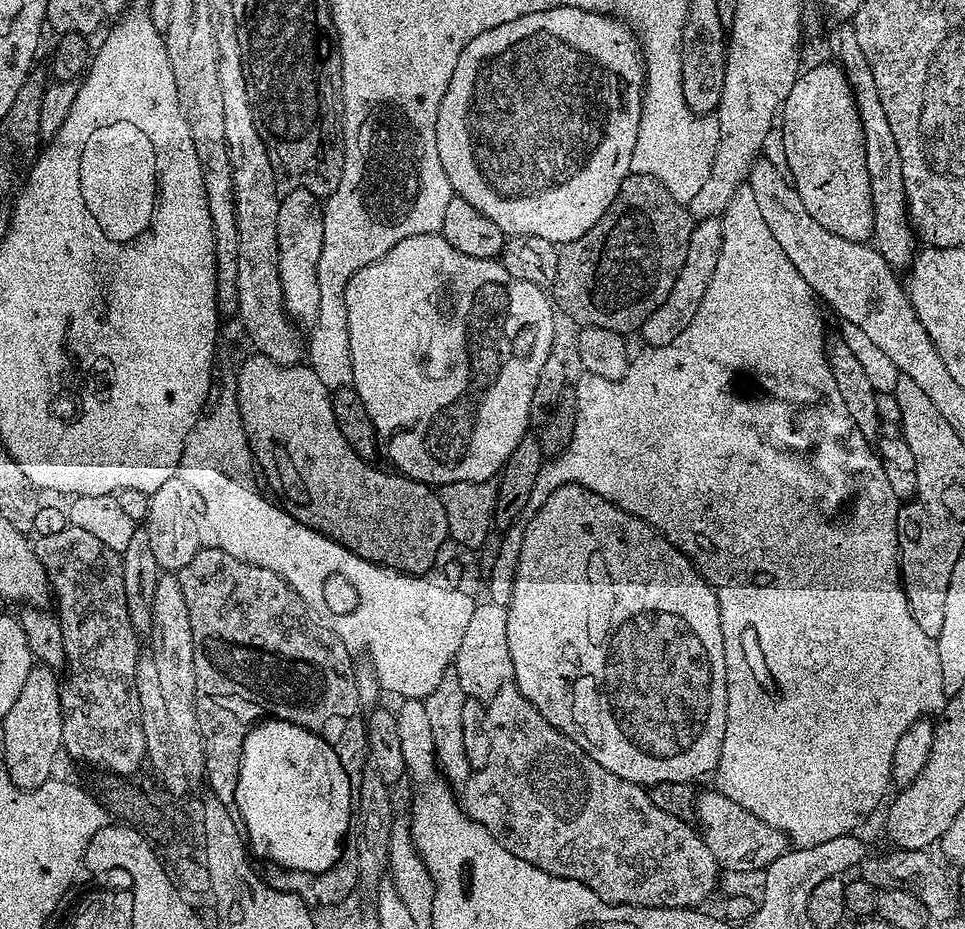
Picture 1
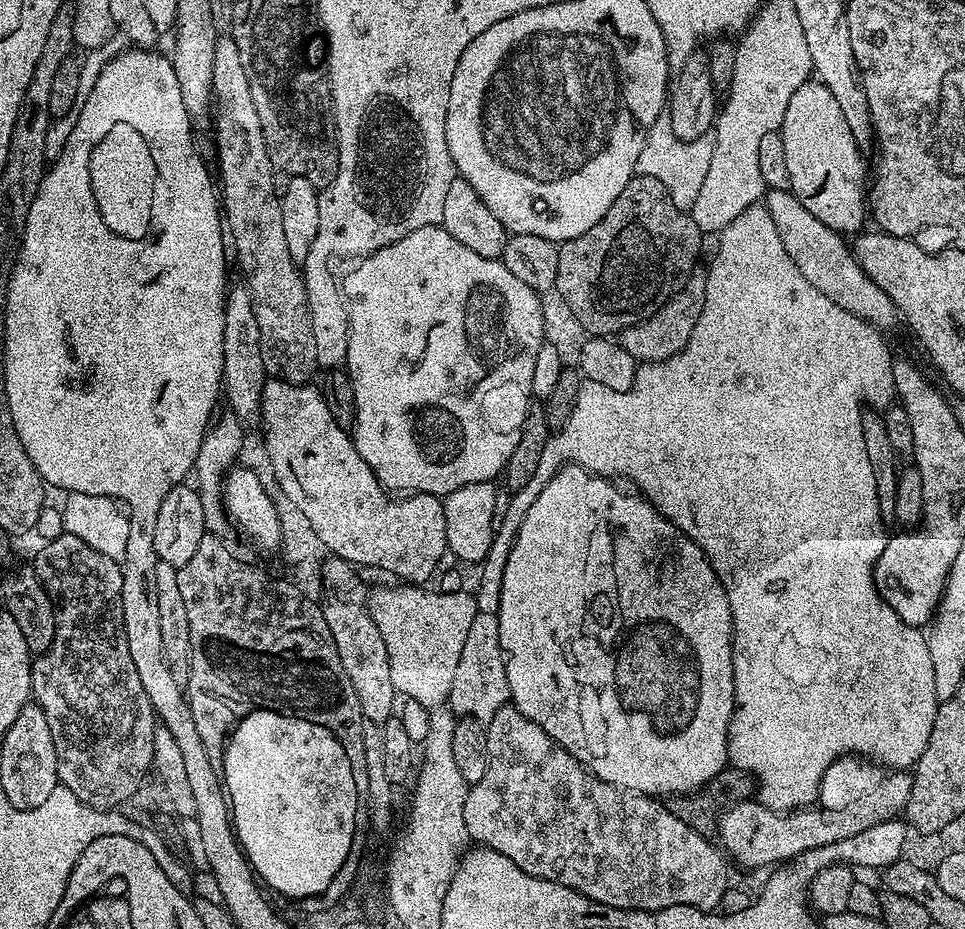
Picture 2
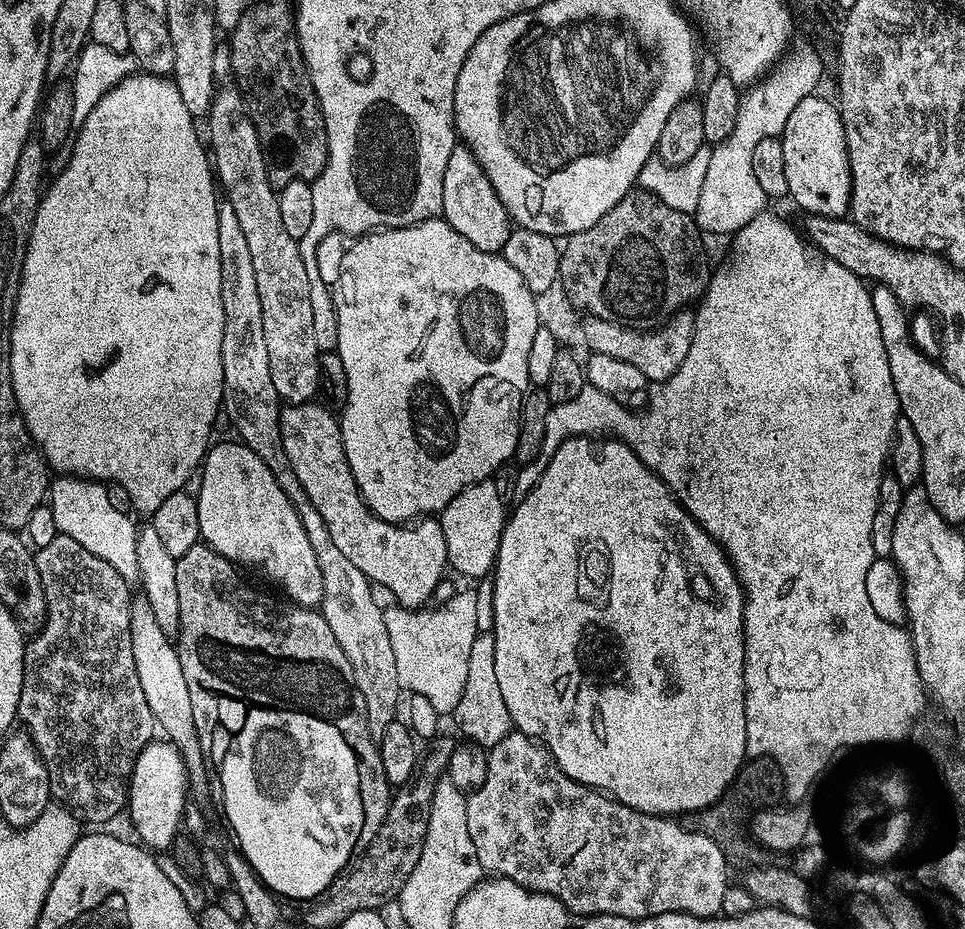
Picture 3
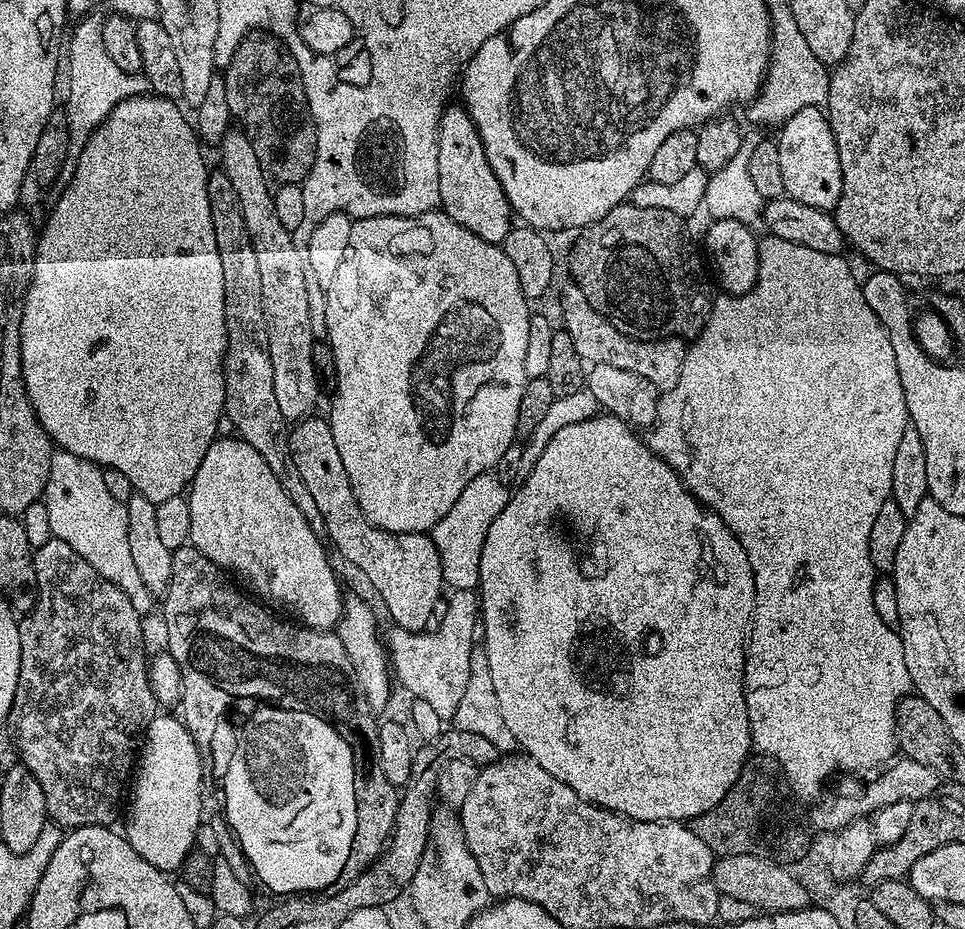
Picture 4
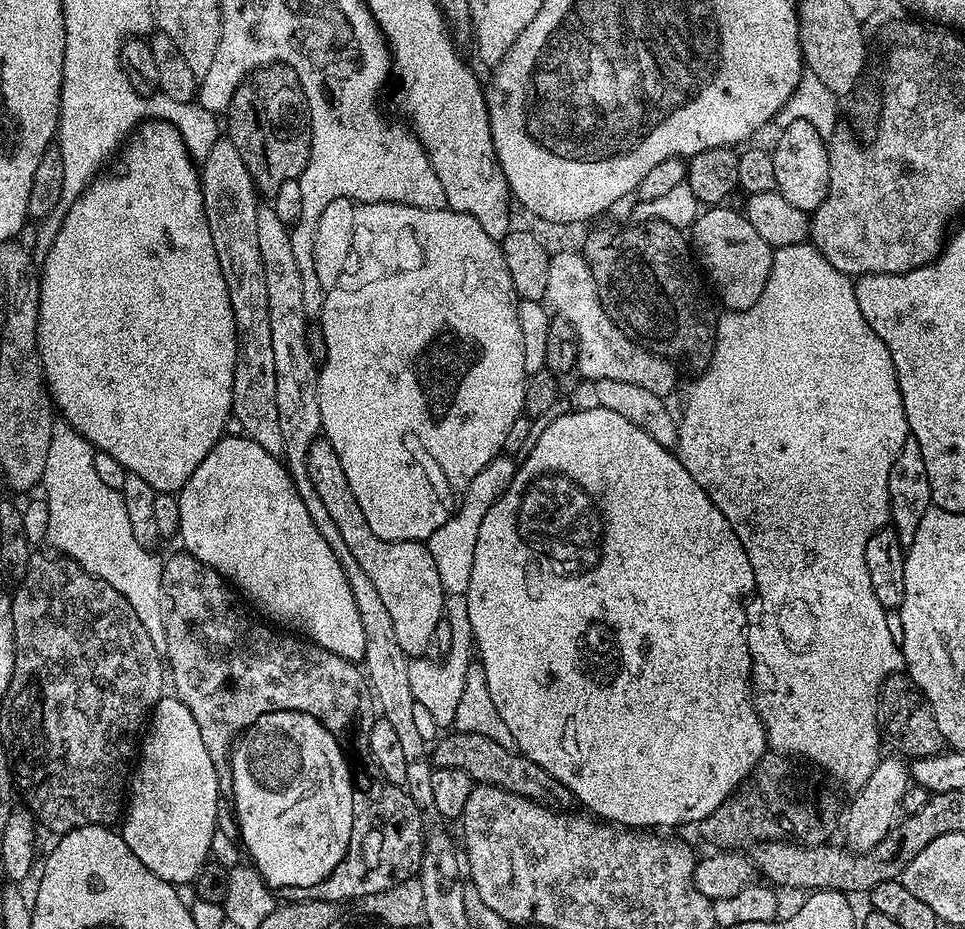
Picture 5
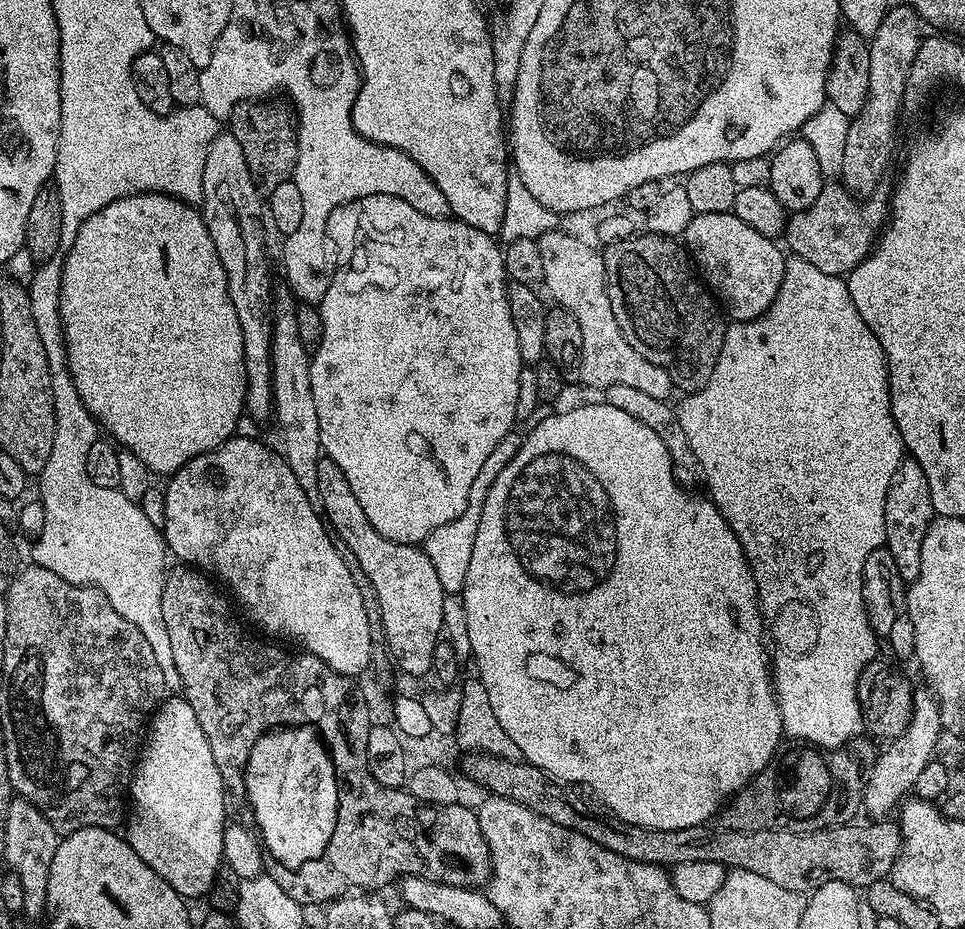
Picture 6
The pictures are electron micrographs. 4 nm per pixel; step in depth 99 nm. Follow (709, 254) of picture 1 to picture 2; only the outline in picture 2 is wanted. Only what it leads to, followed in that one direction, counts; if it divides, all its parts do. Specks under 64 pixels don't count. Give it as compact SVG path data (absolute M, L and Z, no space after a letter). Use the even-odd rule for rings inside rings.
M704 270L691 272L688 275L688 281L653 316L647 316L634 326L622 330L618 334L618 343L622 346L622 350L626 350L626 354L645 364L665 360L683 350L686 342L690 342L690 334L694 334L694 326L698 326L702 305L706 303L707 277L708 273Z

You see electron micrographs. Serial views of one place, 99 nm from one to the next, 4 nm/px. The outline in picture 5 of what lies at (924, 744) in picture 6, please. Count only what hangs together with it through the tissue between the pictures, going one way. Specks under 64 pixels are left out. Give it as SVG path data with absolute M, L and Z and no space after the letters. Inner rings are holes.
M896 754L885 755L870 774L870 782L866 786L855 789L852 801L848 804L848 813L842 816L842 832L844 828L843 843L853 852L865 852L872 850L882 838L888 836L893 824L897 823L896 808L904 803L904 796L910 787L910 768L907 763L903 764L901 757Z

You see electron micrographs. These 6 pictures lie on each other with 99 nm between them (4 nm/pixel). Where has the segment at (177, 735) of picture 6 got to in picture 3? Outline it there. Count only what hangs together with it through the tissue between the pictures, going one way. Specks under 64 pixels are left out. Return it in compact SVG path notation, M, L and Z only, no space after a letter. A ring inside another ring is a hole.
M164 738L153 739L138 754L132 771L132 782L128 786L126 816L132 819L135 839L149 850L171 849L182 832L185 809L190 804L188 771L175 745Z

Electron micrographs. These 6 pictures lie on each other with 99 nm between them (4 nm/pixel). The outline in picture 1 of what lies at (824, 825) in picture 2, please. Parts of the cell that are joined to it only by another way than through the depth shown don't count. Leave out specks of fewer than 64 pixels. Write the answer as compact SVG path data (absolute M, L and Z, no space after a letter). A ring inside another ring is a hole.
M709 790L695 797L694 820L698 825L701 838L710 846L710 854L719 862L721 869L728 872L760 872L763 873L782 853L789 851L790 841L783 832L774 830L762 818L754 818L748 810L738 806L738 802L730 802L726 794Z

